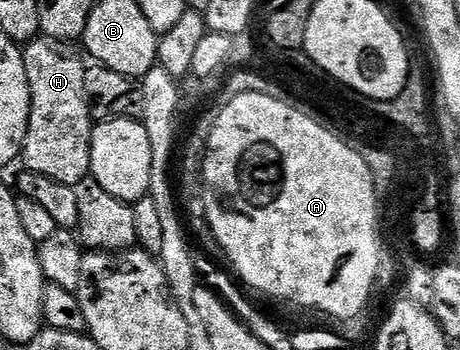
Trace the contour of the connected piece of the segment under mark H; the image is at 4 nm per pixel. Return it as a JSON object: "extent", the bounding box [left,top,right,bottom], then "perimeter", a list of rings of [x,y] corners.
{"extent":[20,36,96,187],"perimeter":[[[39,36],[21,47],[24,73],[28,75],[30,115],[20,162],[25,169],[48,176],[48,180],[75,187],[90,177],[90,141],[96,123],[90,117],[84,96],[87,67],[82,66],[70,46],[73,45],[61,38]]]}

